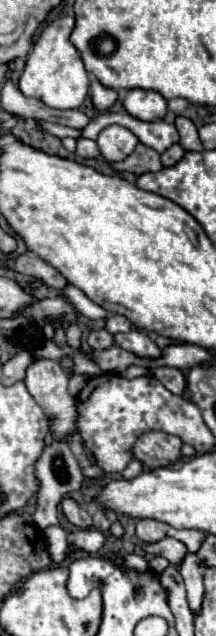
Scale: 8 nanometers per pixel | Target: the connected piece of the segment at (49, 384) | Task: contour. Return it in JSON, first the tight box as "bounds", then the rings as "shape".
{"bounds":[25,359,75,439],"shape":[[[33,359],[27,367],[25,385],[45,415],[51,417],[49,427],[57,439],[75,429],[75,399],[67,393],[67,383],[69,377],[59,361]]]}

